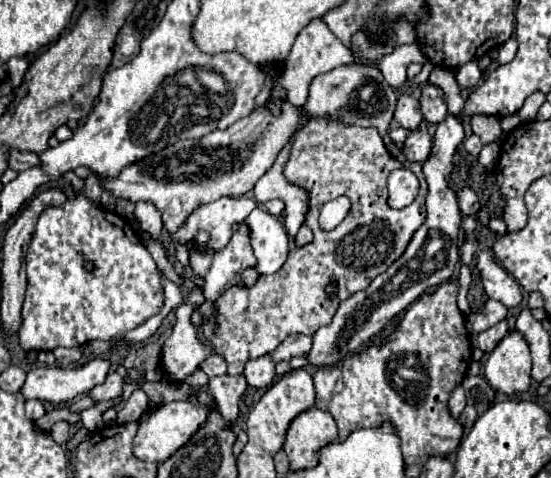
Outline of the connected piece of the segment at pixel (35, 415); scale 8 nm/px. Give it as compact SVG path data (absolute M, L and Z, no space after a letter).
M28 400L28 402L26 402L26 416L28 416L30 420L38 420L38 418L42 418L44 414L46 414L46 410L44 410L44 406L42 406L40 400Z

